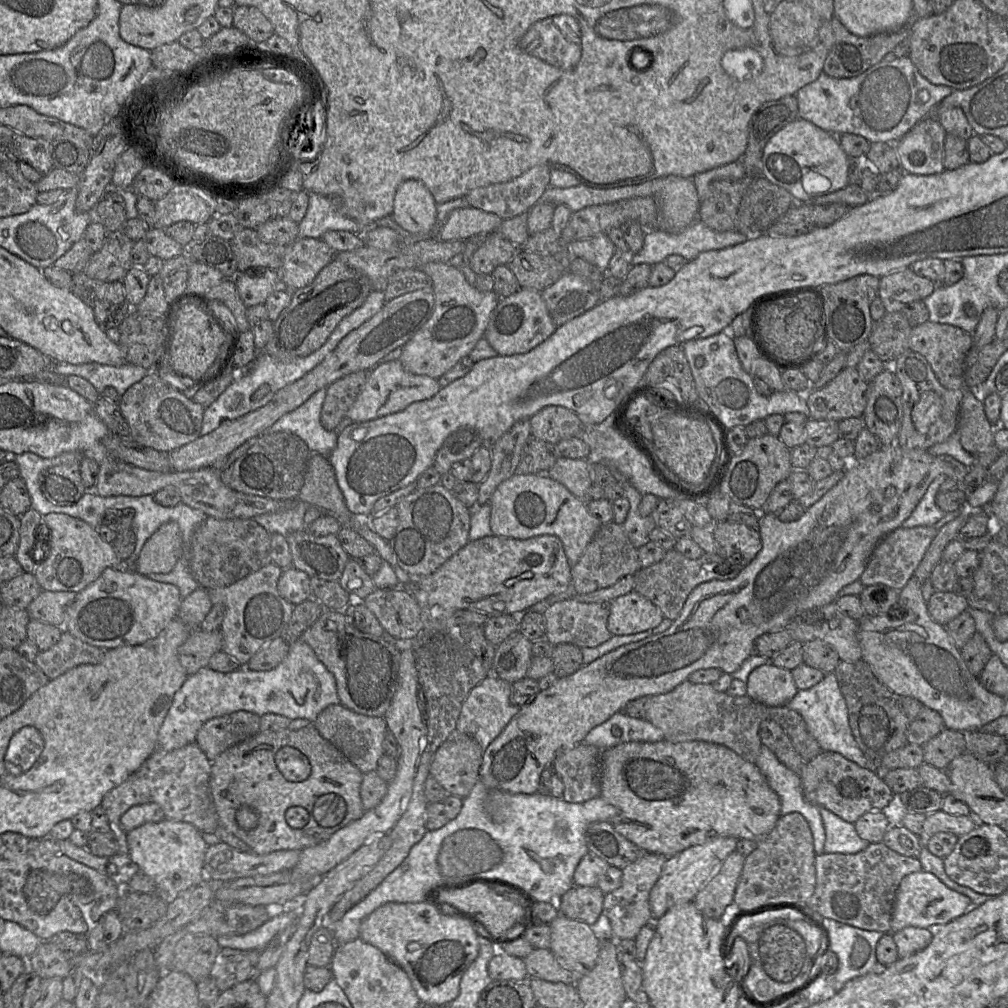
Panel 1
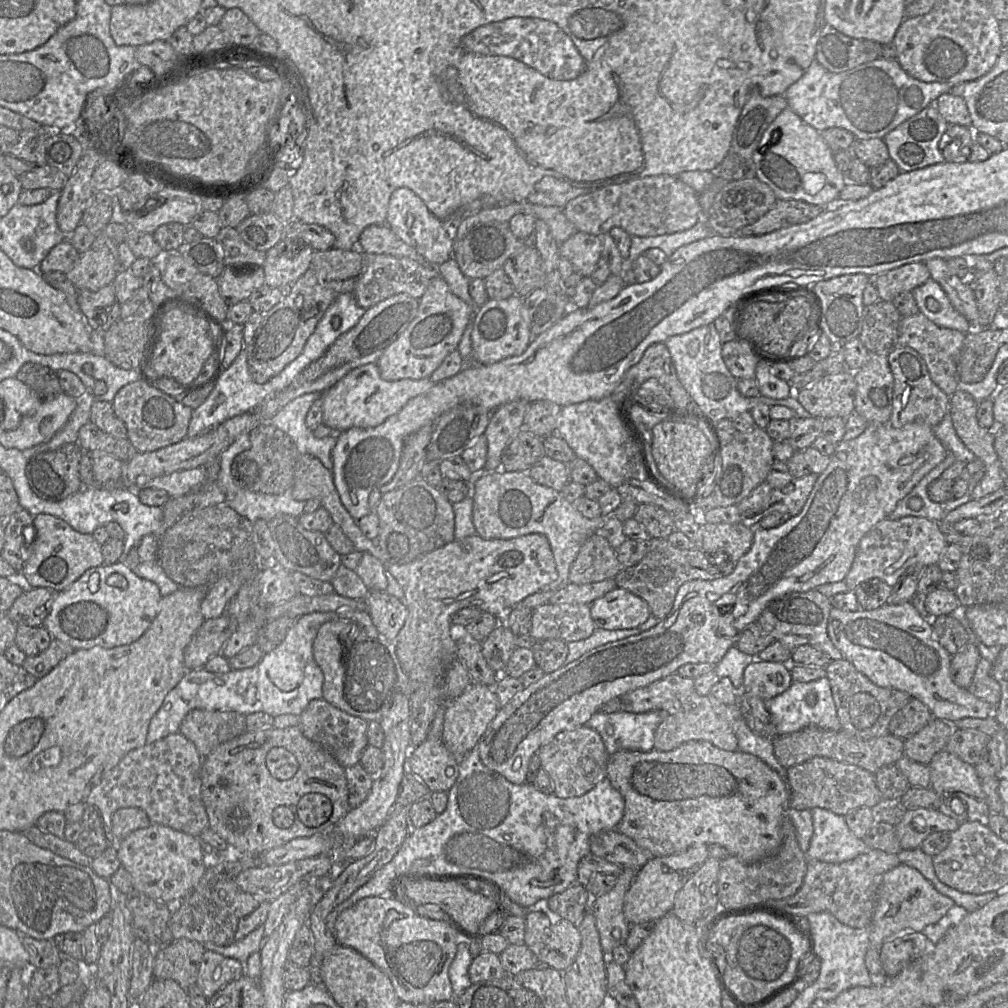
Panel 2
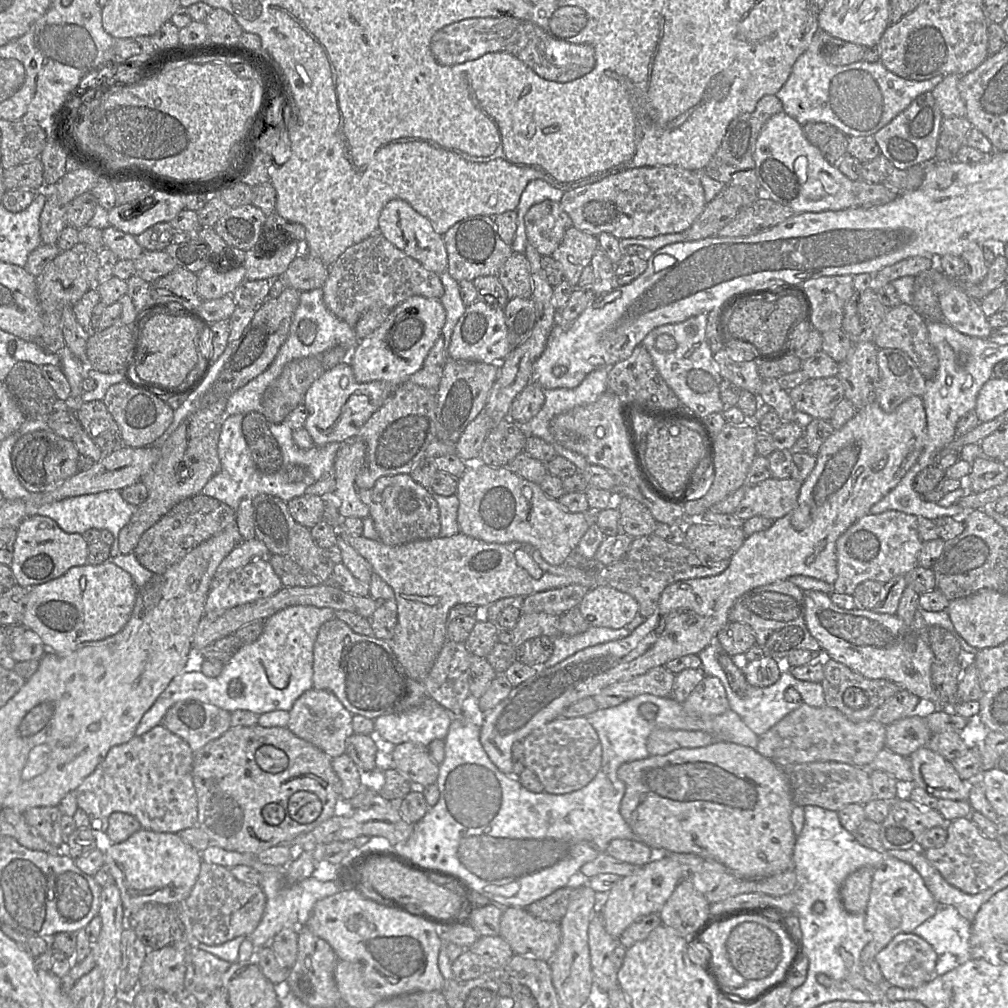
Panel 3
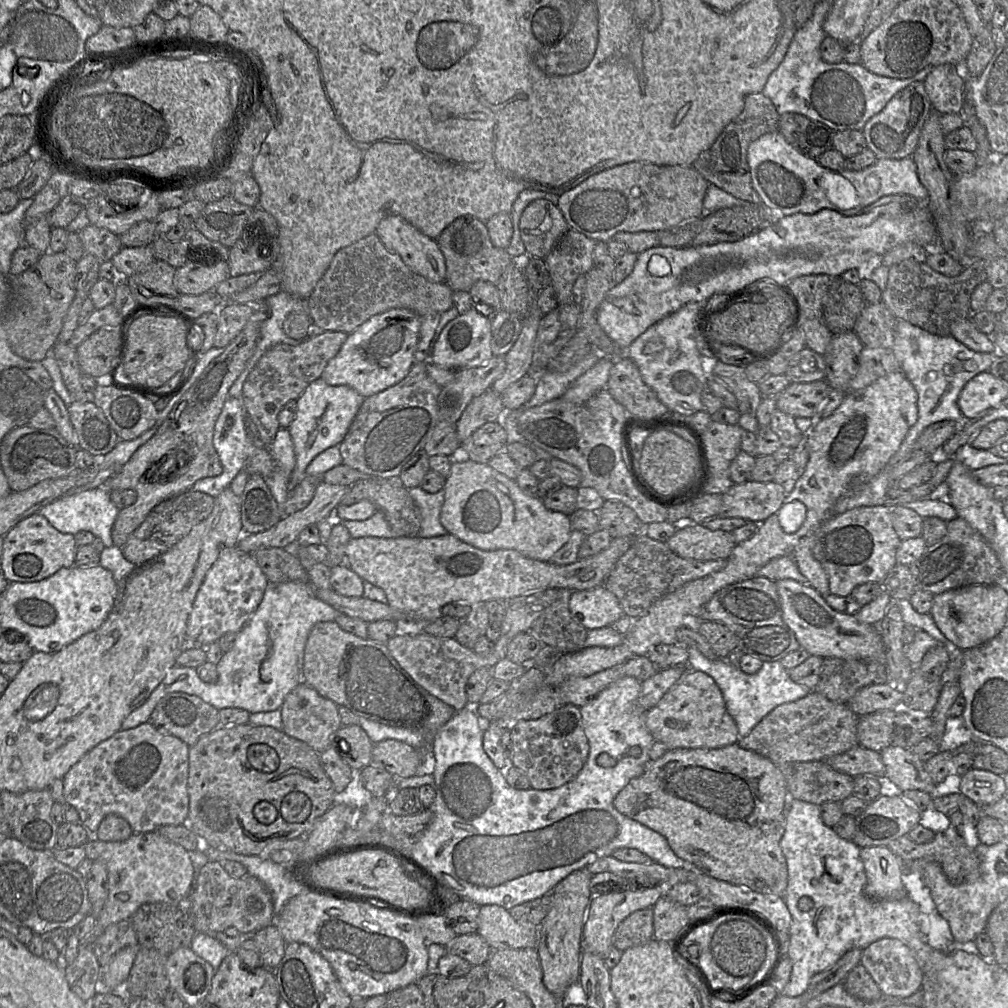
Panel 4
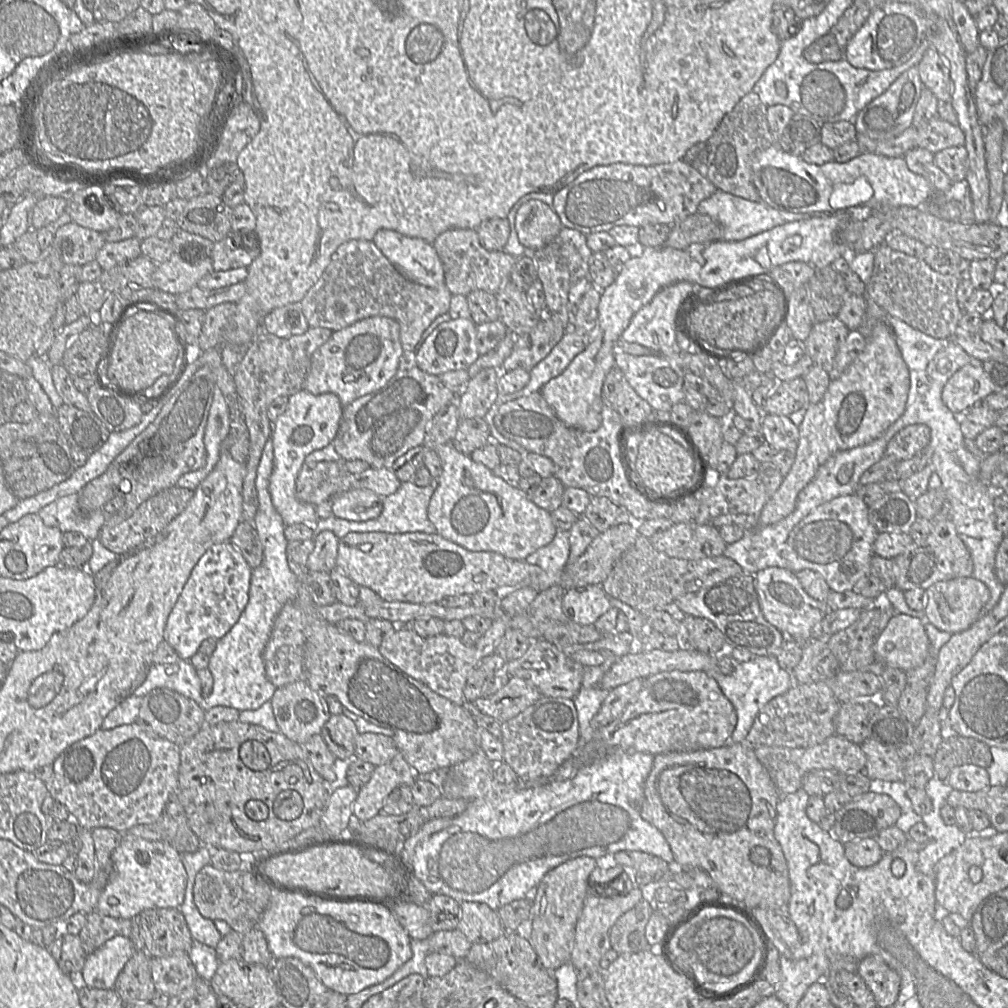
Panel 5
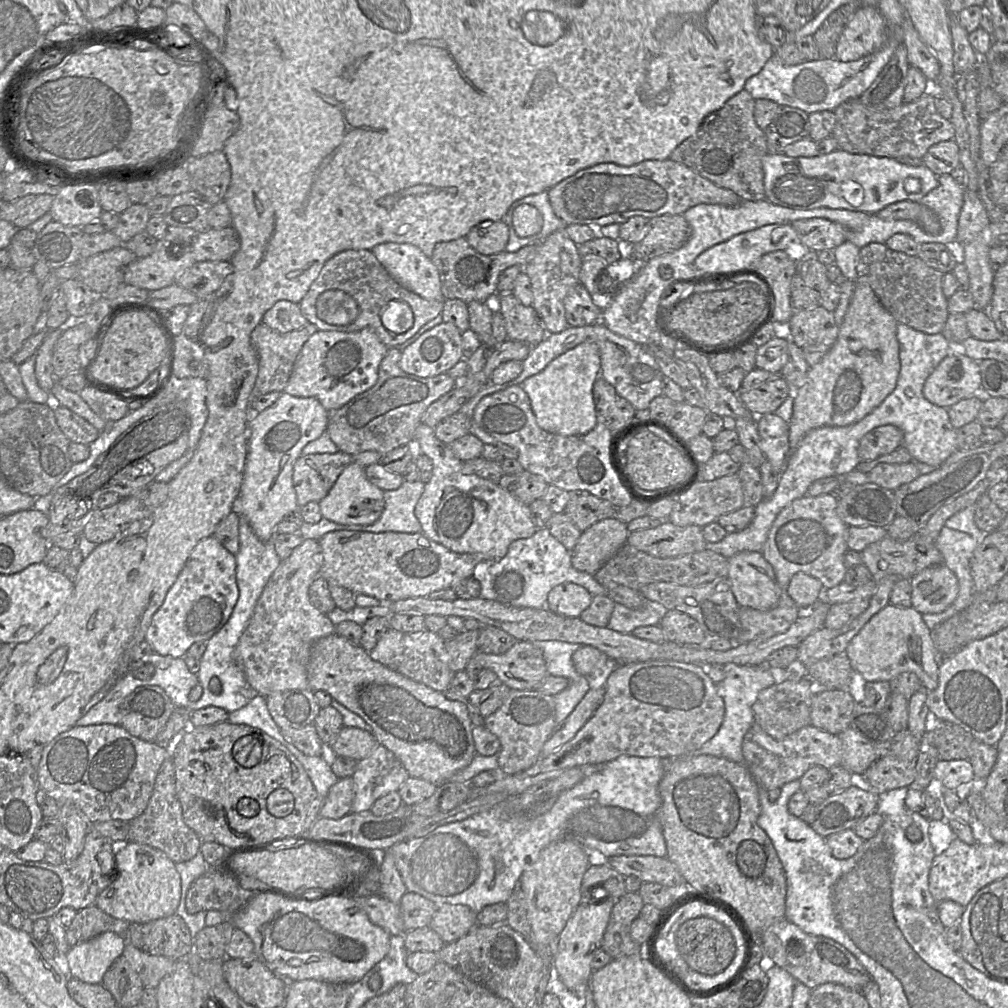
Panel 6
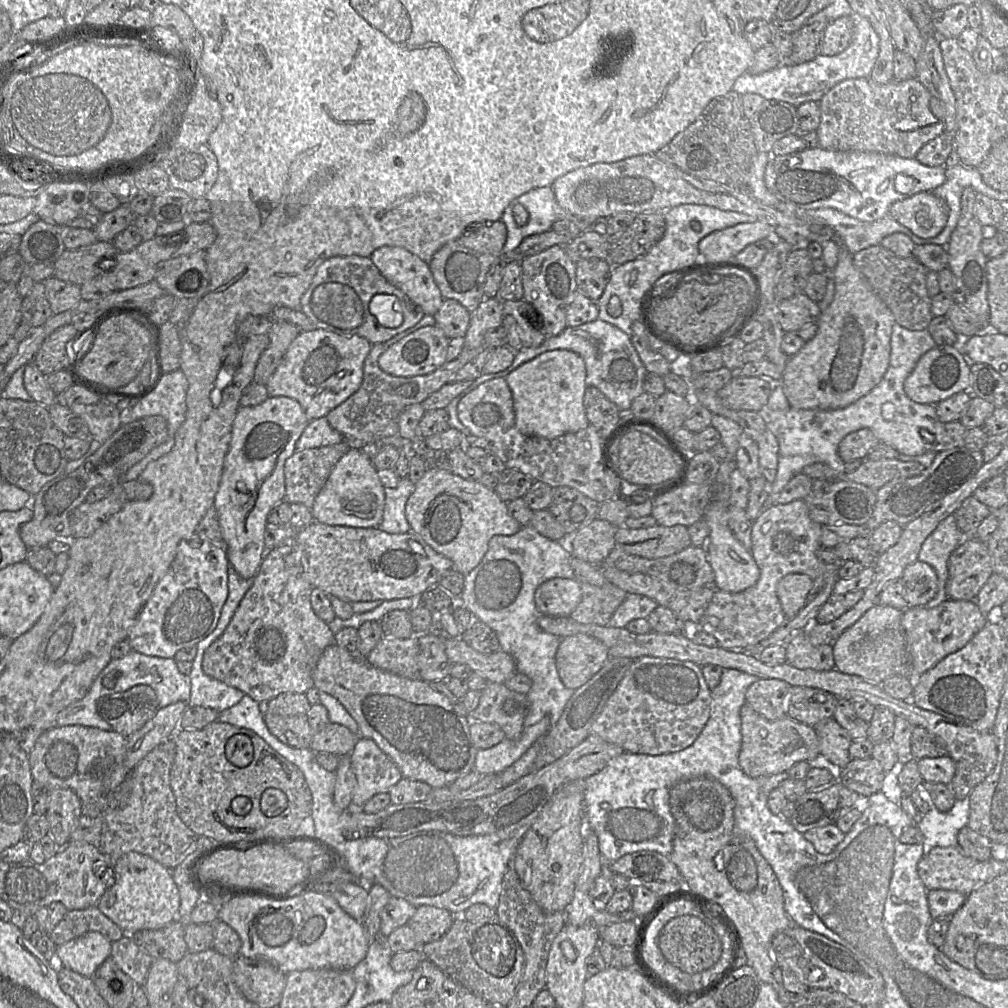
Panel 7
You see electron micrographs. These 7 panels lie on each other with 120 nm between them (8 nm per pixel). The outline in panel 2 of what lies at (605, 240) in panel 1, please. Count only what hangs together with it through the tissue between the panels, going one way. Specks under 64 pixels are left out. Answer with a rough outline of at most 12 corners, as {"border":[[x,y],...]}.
{"border":[[575,232],[559,245],[583,277],[594,272],[602,237]]}

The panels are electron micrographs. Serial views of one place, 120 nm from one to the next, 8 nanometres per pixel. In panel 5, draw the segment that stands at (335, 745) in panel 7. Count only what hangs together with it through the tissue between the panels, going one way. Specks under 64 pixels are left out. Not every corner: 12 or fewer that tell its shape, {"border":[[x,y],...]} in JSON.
{"border":[[359,733],[354,756],[374,766],[398,753],[393,739]]}

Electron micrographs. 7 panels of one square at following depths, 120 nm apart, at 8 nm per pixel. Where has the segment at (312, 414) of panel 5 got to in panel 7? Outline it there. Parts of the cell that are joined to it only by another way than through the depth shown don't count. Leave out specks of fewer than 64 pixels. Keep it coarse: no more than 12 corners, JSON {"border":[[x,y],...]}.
{"border":[[269,396],[237,410],[213,507],[243,579],[263,560],[284,463],[309,421]]}

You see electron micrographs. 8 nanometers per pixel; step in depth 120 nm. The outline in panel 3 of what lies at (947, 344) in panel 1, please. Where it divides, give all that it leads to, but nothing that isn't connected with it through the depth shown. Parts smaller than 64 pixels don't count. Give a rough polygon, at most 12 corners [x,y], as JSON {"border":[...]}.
{"border":[[912,306],[890,308],[873,344],[904,351],[926,380],[939,359],[927,321]]}

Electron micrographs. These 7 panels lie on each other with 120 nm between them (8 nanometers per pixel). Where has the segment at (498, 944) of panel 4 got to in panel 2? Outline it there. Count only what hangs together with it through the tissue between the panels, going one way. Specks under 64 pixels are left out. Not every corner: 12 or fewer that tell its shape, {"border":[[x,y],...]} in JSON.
{"border":[[541,908],[525,917],[525,945],[564,972],[581,947],[572,922]]}

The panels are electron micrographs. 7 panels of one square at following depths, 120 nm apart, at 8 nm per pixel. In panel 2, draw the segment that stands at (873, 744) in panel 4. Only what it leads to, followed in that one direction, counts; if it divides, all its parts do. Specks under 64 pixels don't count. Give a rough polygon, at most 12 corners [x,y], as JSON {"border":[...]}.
{"border":[[933,718],[904,740],[904,756],[928,765],[952,723]]}

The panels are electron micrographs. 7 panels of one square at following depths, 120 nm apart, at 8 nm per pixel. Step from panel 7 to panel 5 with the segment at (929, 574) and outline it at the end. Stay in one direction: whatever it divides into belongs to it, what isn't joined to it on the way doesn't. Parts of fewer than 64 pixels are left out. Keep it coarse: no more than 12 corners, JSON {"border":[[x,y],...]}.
{"border":[[973,577],[926,591],[923,612],[939,630],[969,628],[990,599]]}

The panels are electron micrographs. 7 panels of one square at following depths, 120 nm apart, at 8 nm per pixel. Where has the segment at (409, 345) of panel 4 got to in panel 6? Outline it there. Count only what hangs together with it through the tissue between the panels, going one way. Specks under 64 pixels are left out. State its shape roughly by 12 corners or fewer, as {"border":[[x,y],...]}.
{"border":[[370,328],[318,330],[282,392],[335,412],[376,384]]}

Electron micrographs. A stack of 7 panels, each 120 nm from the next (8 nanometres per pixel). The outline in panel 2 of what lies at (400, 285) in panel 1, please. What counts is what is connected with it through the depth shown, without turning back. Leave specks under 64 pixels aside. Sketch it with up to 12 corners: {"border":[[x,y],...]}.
{"border":[[363,253],[353,295],[368,309],[400,293],[420,299],[437,268]]}

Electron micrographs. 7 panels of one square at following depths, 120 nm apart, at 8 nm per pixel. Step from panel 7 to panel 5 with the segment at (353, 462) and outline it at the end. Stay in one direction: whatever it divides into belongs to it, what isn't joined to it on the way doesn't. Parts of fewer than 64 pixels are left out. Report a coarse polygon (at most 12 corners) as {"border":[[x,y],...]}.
{"border":[[349,490],[331,500],[335,517],[354,522],[376,519],[382,497]]}

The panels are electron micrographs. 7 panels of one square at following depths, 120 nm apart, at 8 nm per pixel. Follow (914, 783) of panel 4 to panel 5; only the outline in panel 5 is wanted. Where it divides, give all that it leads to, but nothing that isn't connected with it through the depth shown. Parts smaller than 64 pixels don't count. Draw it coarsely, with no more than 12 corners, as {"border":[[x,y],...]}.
{"border":[[874,739],[859,746],[870,780],[904,781],[904,760]]}

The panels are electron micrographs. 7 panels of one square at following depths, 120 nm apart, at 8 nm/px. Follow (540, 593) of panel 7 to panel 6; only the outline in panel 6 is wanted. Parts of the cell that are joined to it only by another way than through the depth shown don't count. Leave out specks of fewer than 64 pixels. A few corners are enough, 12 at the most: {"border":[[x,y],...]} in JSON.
{"border":[[574,583],[555,586],[547,609],[578,618],[593,595]]}

